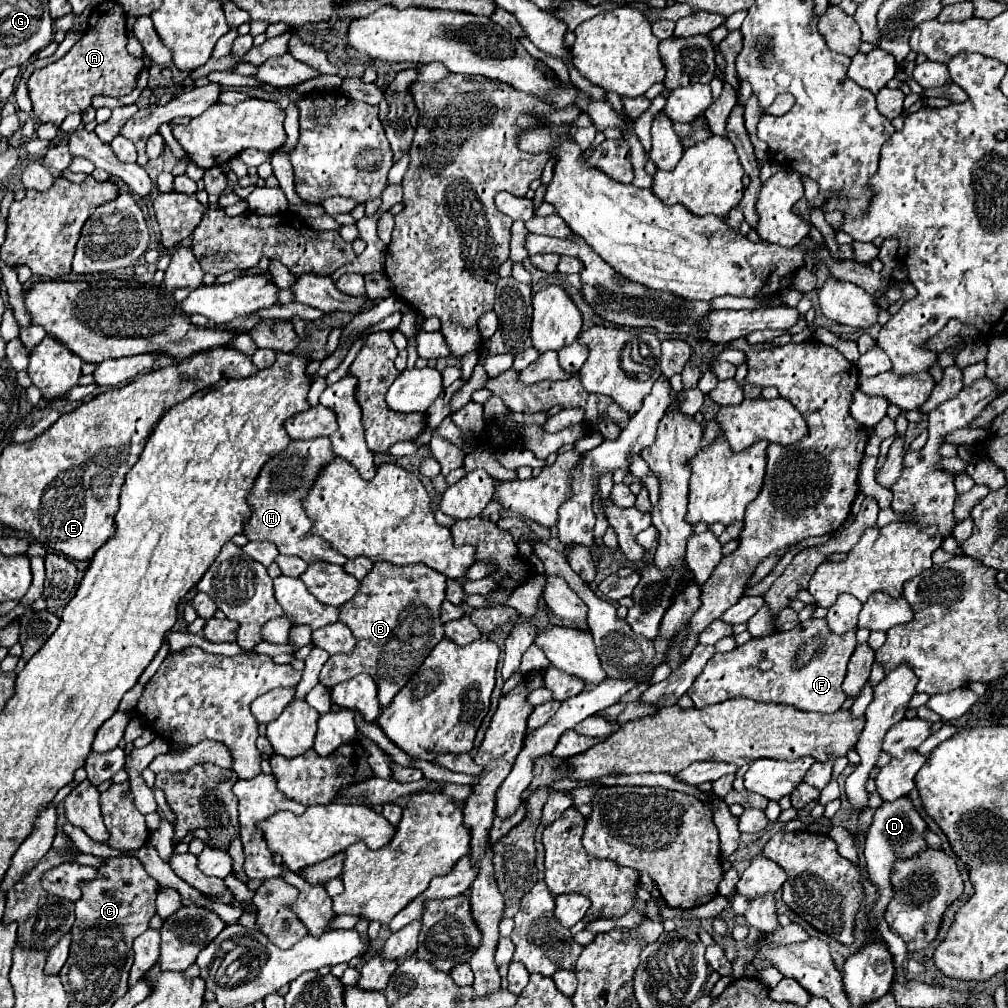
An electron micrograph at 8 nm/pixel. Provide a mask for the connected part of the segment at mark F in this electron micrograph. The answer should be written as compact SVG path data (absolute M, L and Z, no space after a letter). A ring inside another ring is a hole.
M808 619L802 623L802 627L796 627L792 631L778 631L776 635L760 639L754 637L746 645L736 647L730 653L714 653L714 657L702 669L700 677L694 679L692 687L688 689L688 695L694 701L696 709L716 705L732 697L748 697L764 703L794 705L800 711L834 713L842 707L846 699L846 693L842 691L842 681L846 677L846 665L850 661L850 653L854 653L854 647L856 647L856 631L834 635L828 629L826 619ZM812 637L822 637L828 643L824 651L818 651L808 665L796 669L794 667L796 649ZM760 659L770 659L774 667L762 673L760 669L756 669L756 663Z

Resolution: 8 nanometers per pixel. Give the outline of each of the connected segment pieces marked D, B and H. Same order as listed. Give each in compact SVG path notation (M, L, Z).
M900 797L898 801L892 803L882 803L874 815L874 821L870 825L870 831L866 835L866 847L864 847L864 857L866 857L866 867L870 871L870 879L876 883L878 891L880 891L880 899L876 901L876 915L882 917L886 905L890 903L890 897L894 895L894 891L890 889L890 873L892 873L892 865L898 859L908 859L914 857L920 849L926 849L926 841L924 841L924 831L926 831L926 823L920 817L920 813L914 809L914 805L910 803L908 797Z
M374 563L372 571L360 581L360 591L352 601L340 607L339 620L346 624L356 639L354 651L350 655L330 655L319 674L320 683L326 687L334 687L340 681L346 681L350 673L368 673L378 686L380 705L388 705L392 697L408 683L408 679L418 671L428 653L436 647L436 643L444 637L444 625L440 621L440 605L444 601L446 577L442 573L426 567L426 565L390 565L390 563Z
M318 437L310 441L290 441L288 449L280 451L276 457L270 457L246 497L250 505L250 519L244 523L244 535L250 541L268 539L278 547L282 555L296 555L302 557L306 563L326 561L334 565L344 565L348 559L342 557L342 553L334 551L322 537L310 537L312 521L306 515L306 509L302 507L308 489L314 485L322 469L334 459L336 455L328 437Z

